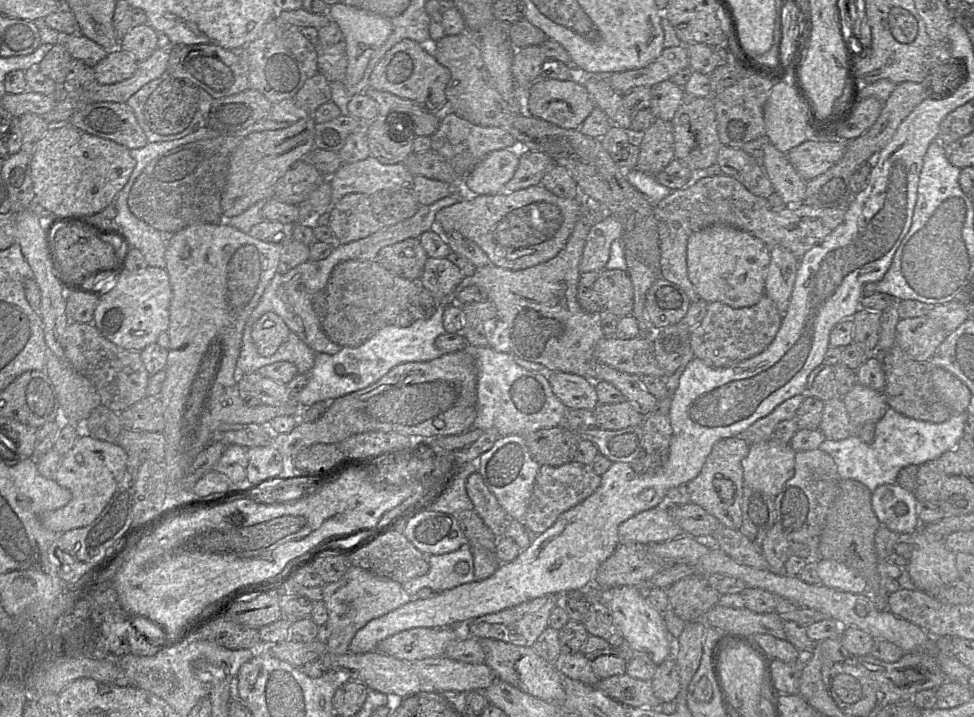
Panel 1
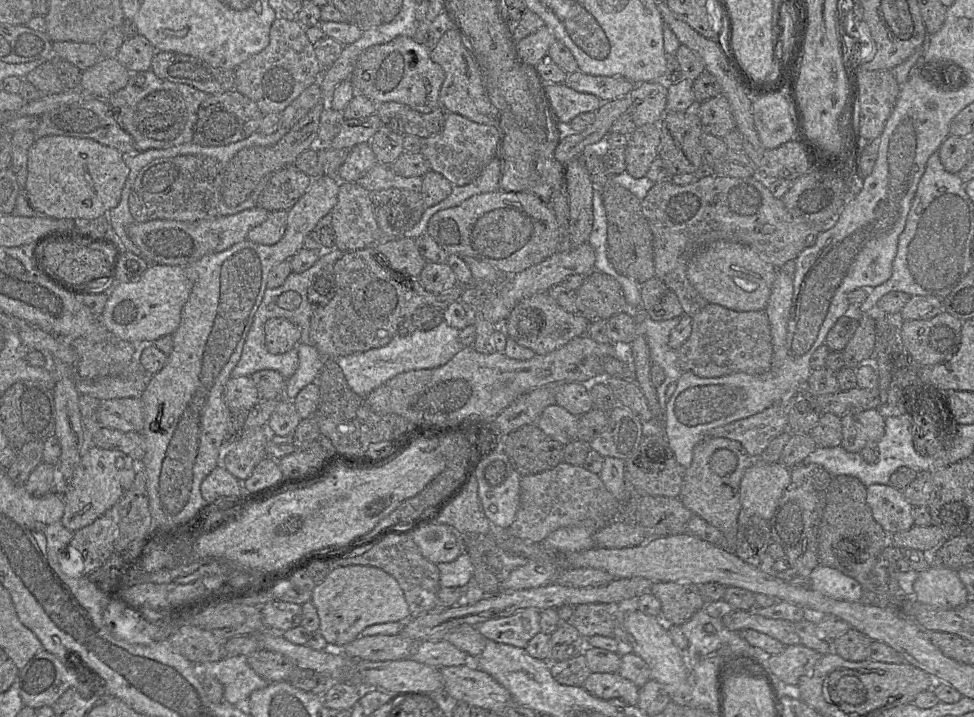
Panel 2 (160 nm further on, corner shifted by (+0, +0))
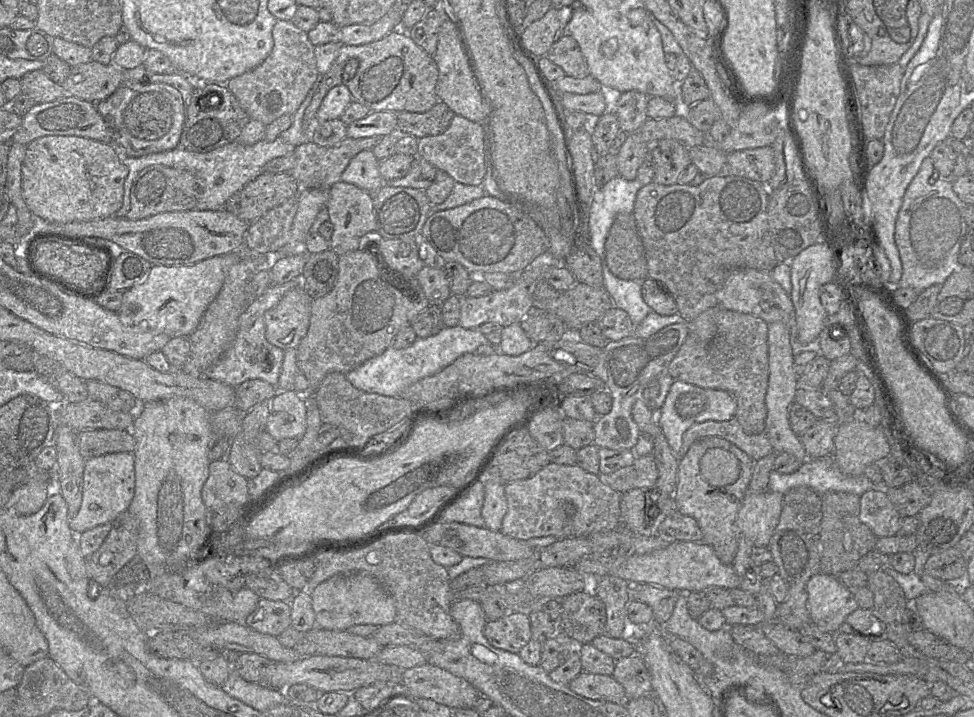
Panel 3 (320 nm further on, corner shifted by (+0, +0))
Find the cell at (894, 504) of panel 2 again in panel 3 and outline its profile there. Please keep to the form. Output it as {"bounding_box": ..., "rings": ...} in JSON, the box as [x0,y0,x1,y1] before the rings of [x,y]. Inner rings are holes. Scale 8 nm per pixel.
{"bounding_box":[859,490,901,538],"rings":[[[870,490],[860,496],[859,518],[877,538],[900,534],[901,517],[886,490]]]}

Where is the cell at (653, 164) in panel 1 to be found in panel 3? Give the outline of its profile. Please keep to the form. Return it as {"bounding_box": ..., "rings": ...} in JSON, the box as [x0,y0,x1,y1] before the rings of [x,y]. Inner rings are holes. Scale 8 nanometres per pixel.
{"bounding_box":[616,133,651,180],"rings":[[[628,133],[626,141],[616,154],[618,174],[626,180],[634,180],[650,147],[651,144],[646,143],[640,133]]]}

